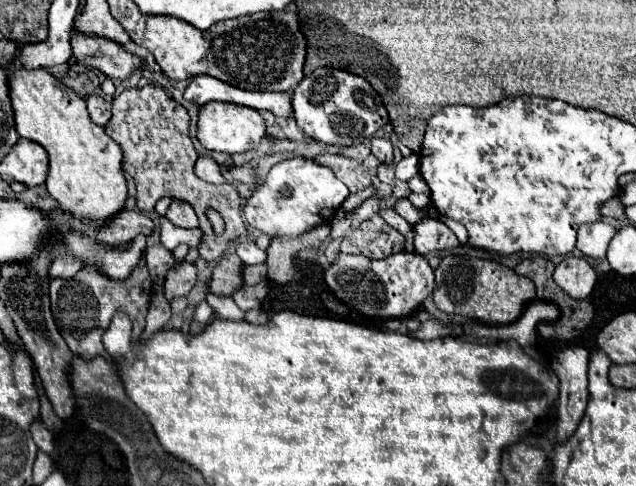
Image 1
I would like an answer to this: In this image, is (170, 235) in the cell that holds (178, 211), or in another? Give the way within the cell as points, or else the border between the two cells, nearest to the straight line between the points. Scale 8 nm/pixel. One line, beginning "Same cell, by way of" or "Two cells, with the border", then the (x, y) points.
Two cells, with the border (165, 217), (167, 217), (175, 226), (178, 226), (179, 228), (193, 230), (199, 227)

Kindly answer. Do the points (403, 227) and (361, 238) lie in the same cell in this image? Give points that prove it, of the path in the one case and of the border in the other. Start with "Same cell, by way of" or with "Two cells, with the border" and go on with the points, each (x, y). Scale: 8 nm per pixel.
Two cells, with the border (379, 213), (379, 216), (383, 218), (383, 220), (387, 222), (389, 226), (392, 226), (395, 230), (398, 230), (401, 234), (404, 235)

